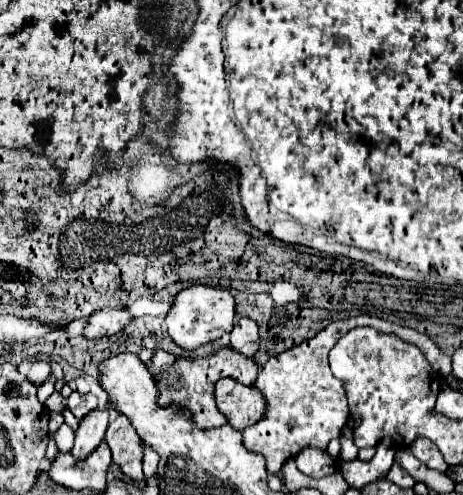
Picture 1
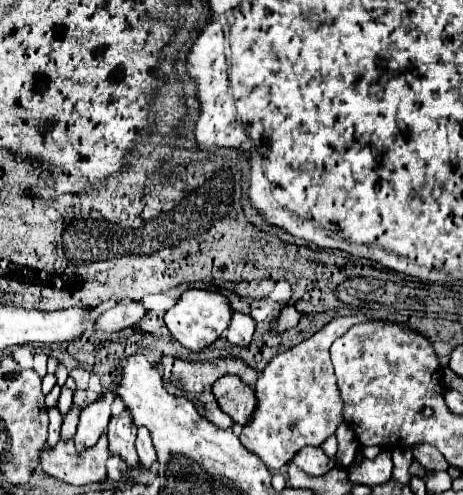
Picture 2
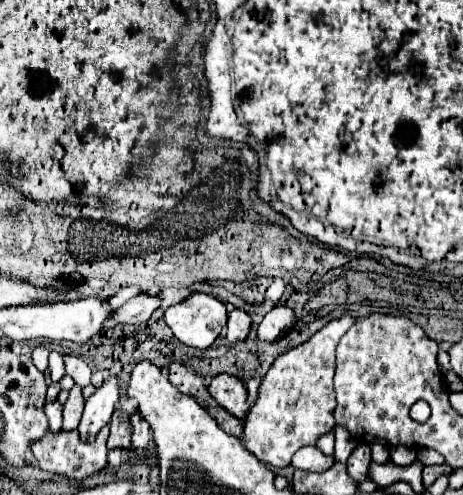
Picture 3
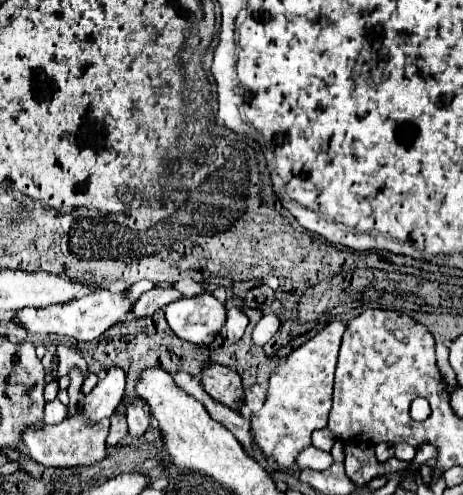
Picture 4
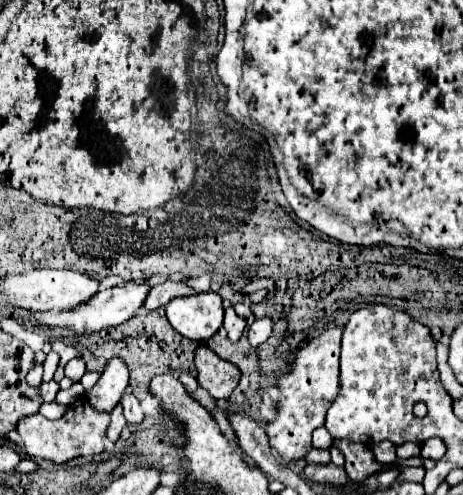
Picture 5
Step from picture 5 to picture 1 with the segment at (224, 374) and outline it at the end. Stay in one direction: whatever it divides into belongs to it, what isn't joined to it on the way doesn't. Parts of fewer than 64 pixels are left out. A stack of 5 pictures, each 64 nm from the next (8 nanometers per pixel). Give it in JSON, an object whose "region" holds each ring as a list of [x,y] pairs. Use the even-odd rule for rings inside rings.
{"region":[[[232,378],[218,380],[216,404],[234,430],[244,430],[264,418],[264,396],[254,386],[244,386]]]}

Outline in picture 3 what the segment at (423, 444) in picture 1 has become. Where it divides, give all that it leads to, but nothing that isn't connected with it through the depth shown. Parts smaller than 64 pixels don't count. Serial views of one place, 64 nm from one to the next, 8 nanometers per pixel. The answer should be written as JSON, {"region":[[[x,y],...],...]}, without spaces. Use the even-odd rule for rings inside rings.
{"region":[[[422,448],[422,450],[418,452],[418,458],[422,460],[424,466],[428,466],[428,464],[444,464],[444,458],[442,458],[438,452],[430,450],[430,448]]]}

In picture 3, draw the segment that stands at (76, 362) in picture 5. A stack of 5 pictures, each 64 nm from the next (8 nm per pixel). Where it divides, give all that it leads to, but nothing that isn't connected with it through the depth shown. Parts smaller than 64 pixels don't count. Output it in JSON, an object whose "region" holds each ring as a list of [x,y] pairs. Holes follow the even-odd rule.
{"region":[[[74,386],[70,390],[70,398],[64,406],[64,424],[62,428],[64,430],[74,430],[80,422],[80,416],[82,416],[82,410],[84,410],[84,400],[82,400],[82,392],[80,392],[80,386]]]}

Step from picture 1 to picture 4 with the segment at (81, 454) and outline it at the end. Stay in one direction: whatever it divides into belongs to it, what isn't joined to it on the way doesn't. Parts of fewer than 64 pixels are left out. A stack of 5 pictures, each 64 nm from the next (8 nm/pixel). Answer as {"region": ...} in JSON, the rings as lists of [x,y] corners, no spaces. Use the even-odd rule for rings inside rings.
{"region":[[[110,368],[106,376],[98,382],[98,386],[86,396],[84,402],[84,418],[86,424],[96,424],[102,418],[110,418],[116,406],[122,402],[126,384],[126,374],[120,368]]]}

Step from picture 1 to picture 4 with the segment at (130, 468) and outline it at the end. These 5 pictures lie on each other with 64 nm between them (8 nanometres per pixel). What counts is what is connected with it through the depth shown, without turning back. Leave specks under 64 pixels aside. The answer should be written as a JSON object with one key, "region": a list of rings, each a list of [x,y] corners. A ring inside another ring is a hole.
{"region":[[[120,406],[114,414],[112,414],[112,426],[110,426],[110,434],[108,434],[108,446],[116,446],[120,444],[126,434],[128,434],[128,424],[126,424],[126,410],[124,406]]]}

